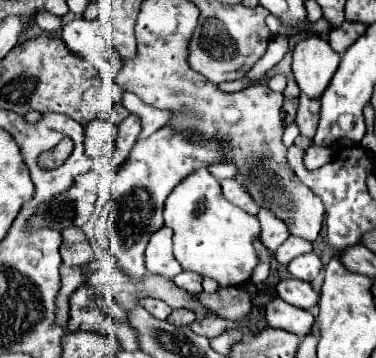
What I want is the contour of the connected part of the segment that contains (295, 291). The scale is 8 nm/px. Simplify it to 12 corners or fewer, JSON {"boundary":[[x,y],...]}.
{"boundary":[[298,278],[280,280],[276,294],[298,308],[312,308],[318,294]]}

